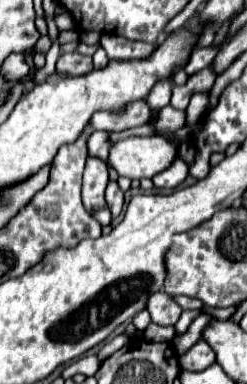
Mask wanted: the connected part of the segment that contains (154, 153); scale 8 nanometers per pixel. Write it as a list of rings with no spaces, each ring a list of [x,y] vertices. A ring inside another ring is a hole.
[[[149,136],[149,138],[127,138],[111,146],[107,164],[117,170],[119,176],[127,176],[131,180],[151,178],[157,172],[163,172],[171,162],[173,156],[177,156],[177,148],[163,136]]]

